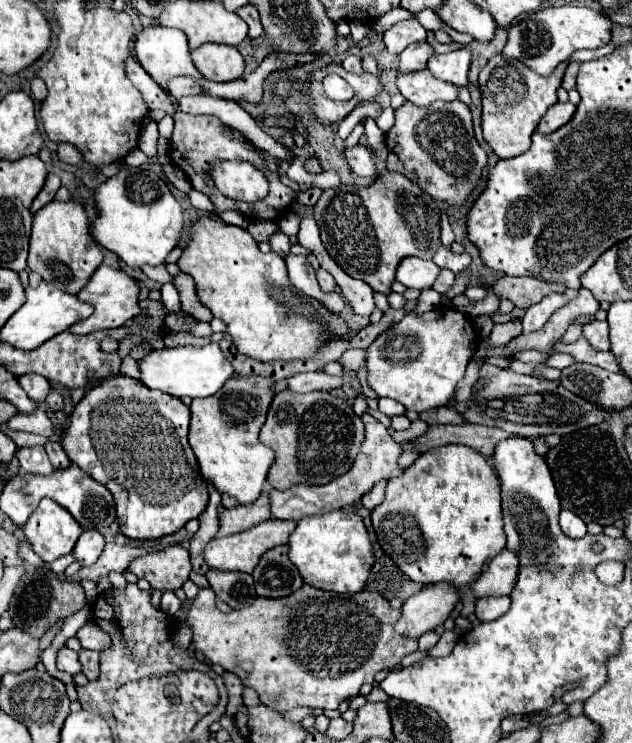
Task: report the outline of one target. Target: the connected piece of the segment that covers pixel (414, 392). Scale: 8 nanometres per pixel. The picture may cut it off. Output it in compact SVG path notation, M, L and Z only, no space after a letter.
M450 305L428 313L408 313L368 345L368 385L378 397L390 397L416 413L442 407L452 399L478 343L472 321Z

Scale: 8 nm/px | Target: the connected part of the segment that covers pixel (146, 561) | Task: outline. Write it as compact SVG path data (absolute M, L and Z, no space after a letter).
M172 545L164 551L148 553L134 559L128 571L132 571L140 579L146 579L152 589L176 591L184 585L192 571L190 553L184 545Z

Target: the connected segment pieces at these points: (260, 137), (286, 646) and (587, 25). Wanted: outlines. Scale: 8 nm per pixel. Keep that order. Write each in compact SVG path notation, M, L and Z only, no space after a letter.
M199 95L199 99L190 99L190 97L182 97L180 99L180 109L184 113L192 115L215 115L220 117L226 125L240 129L248 139L252 139L254 145L258 145L262 151L286 159L286 157L294 157L292 151L284 149L282 145L278 145L270 135L266 135L256 121L250 117L248 111L244 111L236 101L213 98L208 95Z
M302 585L294 595L286 599L254 599L252 605L238 611L222 613L216 607L216 599L210 587L200 589L192 607L188 609L186 623L192 627L192 641L214 665L218 663L226 671L238 675L244 687L254 689L260 701L270 709L284 713L294 707L314 709L338 709L338 705L358 695L364 683L374 683L376 673L400 665L402 657L418 649L418 639L398 635L394 631L400 619L400 609L392 609L388 599L378 593L362 591L356 595L322 591L310 585Z
M564 5L564 7L548 7L534 13L528 13L524 19L514 23L508 31L508 41L502 49L502 55L508 59L518 59L534 73L546 77L550 75L558 63L564 63L578 49L596 49L612 39L612 21L582 5Z

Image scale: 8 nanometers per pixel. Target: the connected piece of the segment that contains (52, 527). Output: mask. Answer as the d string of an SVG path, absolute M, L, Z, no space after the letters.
M44 499L36 507L22 525L22 531L32 543L34 553L46 563L72 553L78 537L82 535L82 527L70 511L50 499Z

